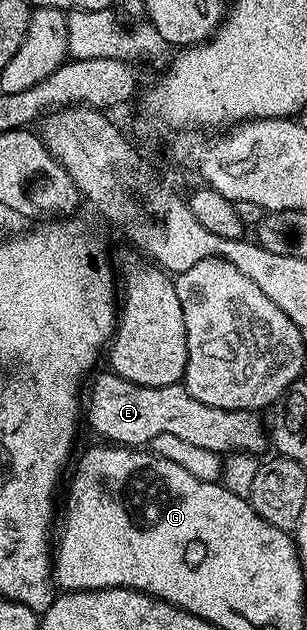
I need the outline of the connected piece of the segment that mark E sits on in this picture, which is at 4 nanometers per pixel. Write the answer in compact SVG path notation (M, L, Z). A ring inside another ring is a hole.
M111 371L99 373L91 378L86 389L86 425L88 421L89 427L100 436L97 438L113 446L148 447L160 435L174 435L175 438L190 443L192 447L200 447L202 451L219 455L260 455L264 448L269 448L270 438L259 412L250 409L226 411L218 407L206 407L206 403L198 403L194 395L187 393L183 384L142 387Z

